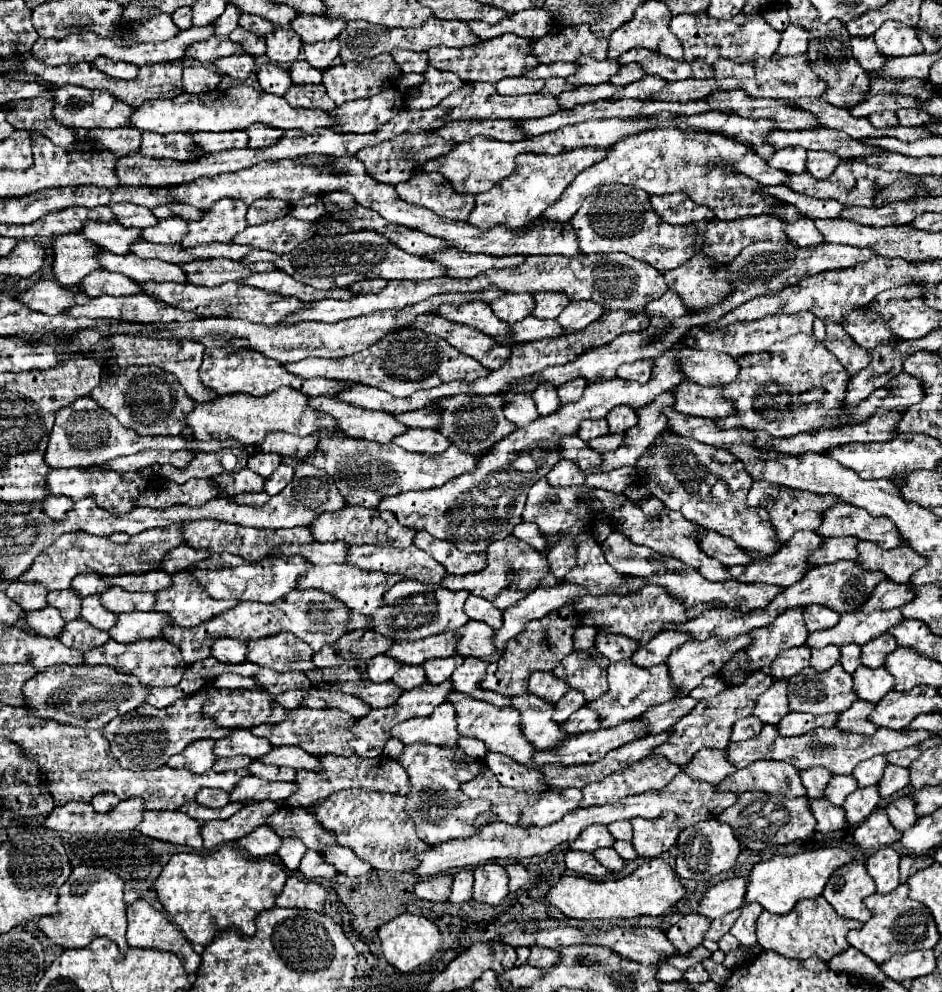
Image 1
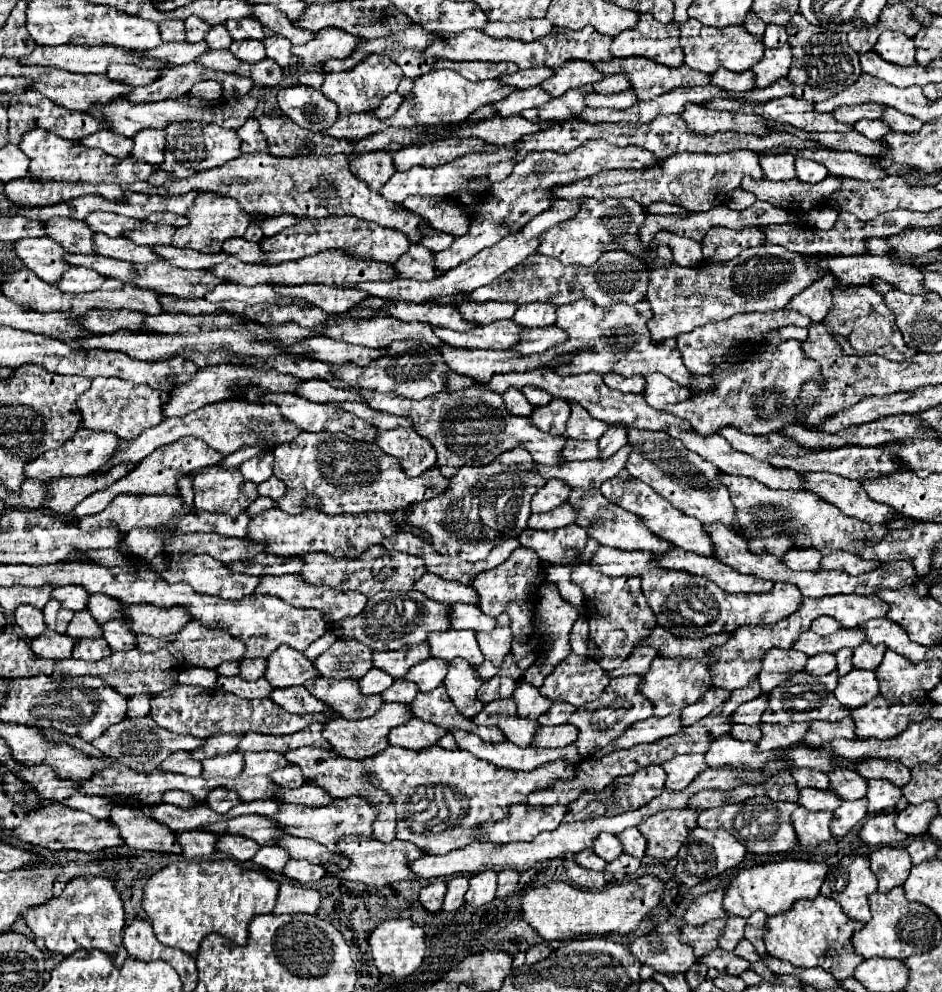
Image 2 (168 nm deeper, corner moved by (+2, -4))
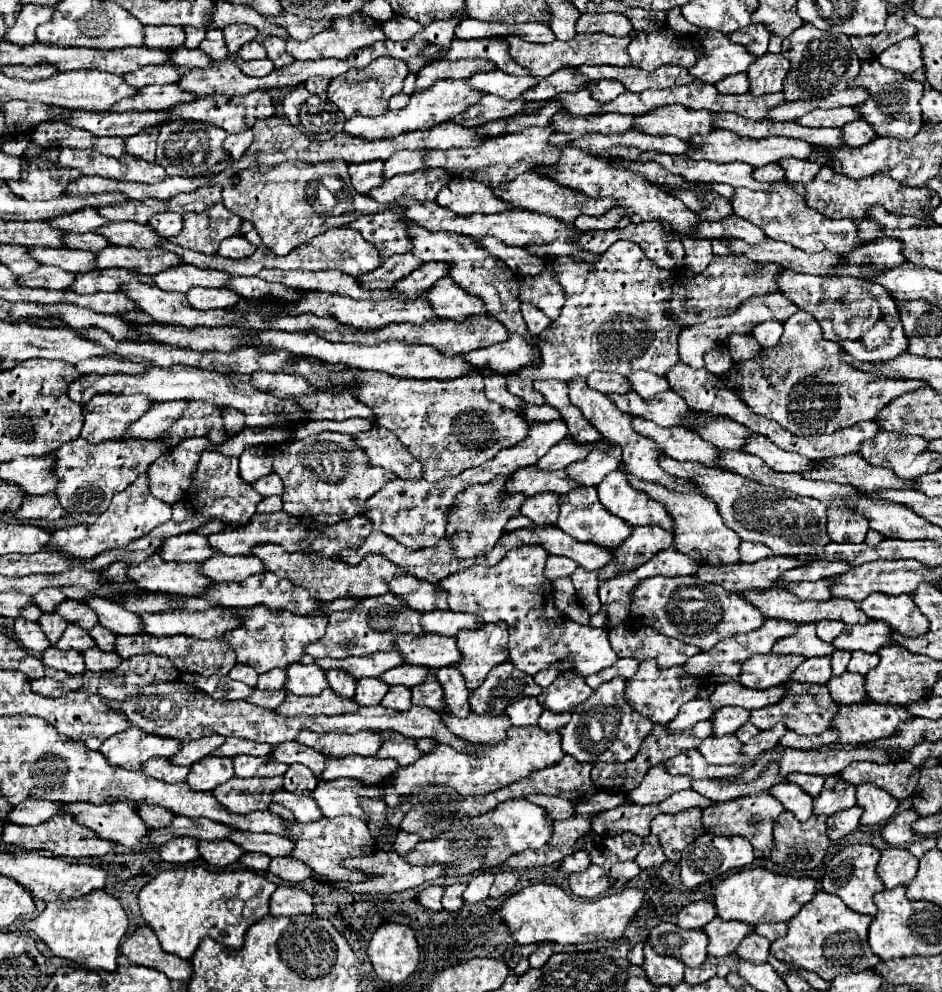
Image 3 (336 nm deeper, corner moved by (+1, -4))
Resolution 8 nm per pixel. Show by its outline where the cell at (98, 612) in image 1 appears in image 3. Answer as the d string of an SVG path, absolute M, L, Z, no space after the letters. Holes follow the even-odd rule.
M68 626L62 634L62 638L56 642L58 648L66 650L66 648L74 648L78 652L84 652L88 648L94 646L94 638L90 638L88 630L82 630L80 626Z

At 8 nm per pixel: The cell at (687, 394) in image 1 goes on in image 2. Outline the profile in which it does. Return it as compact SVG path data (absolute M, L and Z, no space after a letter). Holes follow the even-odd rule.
M649 374L645 376L645 382L645 402L657 410L665 410L665 406L689 398L689 390L685 390L685 386L677 386L677 382L665 378L663 374Z

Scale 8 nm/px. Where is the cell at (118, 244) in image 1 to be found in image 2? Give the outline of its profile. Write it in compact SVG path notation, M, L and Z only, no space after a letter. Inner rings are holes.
M49 218L45 222L45 236L55 240L71 254L93 254L93 232L83 220Z

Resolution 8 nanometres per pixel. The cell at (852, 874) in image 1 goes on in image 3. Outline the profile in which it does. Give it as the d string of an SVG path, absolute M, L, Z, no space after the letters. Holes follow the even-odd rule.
M862 844L846 846L826 866L826 872L824 872L824 878L822 878L822 890L828 892L828 894L838 894L842 898L842 902L850 910L874 916L876 914L876 906L874 906L872 896L876 892L884 890L884 884L876 874L878 860L880 860L880 852L876 848L872 848L872 846L866 846L866 844L864 846Z

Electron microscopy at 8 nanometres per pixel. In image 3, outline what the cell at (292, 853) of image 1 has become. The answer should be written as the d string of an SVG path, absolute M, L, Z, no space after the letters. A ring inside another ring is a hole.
M244 854L240 858L240 862L250 868L250 870L268 870L268 864L270 864L270 856L268 854Z

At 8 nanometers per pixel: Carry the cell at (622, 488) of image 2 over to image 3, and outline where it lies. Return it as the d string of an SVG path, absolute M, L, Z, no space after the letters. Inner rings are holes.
M614 470L614 474L608 474L596 486L596 490L604 508L626 520L628 524L662 526L662 530L672 530L674 534L674 520L670 518L666 506L650 498L646 492L634 490L634 486L630 486L630 480L626 478L626 472Z

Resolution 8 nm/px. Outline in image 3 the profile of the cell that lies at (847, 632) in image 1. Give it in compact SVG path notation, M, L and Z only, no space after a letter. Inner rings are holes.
M812 622L800 626L798 634L780 638L772 648L774 654L802 654L806 658L830 656L832 650L834 650L834 646L830 642L826 644L816 636L816 626Z

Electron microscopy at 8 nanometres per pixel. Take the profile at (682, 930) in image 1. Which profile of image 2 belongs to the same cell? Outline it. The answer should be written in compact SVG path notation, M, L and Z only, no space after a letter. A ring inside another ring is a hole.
M727 918L711 920L703 926L683 926L681 928L681 940L689 946L693 946L697 958L707 956L711 950L717 948L717 940L723 934L727 924Z

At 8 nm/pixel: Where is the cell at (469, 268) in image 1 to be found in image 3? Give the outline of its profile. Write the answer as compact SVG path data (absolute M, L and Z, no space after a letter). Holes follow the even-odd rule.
M394 254L394 256L386 258L370 274L362 274L358 278L358 282L364 288L370 288L370 290L374 290L374 288L392 288L398 280L406 278L406 274L410 274L418 266L422 266L422 262L418 262L418 258L414 254Z

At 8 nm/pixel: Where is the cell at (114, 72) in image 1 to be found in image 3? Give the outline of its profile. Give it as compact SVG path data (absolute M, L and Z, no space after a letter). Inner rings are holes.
M142 66L130 74L124 74L130 86L146 86L146 84L174 84L180 78L180 70L176 66Z

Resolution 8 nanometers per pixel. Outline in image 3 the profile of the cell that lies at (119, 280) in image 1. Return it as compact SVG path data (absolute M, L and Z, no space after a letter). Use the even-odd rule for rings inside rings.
M40 266L38 270L20 276L18 282L24 286L34 288L46 288L46 290L70 290L74 284L76 274L70 274L66 270L58 270L58 266Z

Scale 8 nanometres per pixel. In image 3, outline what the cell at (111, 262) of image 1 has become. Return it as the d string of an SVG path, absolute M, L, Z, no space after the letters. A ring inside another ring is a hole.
M30 248L32 258L42 264L52 264L68 272L90 272L94 268L94 254L70 248Z

